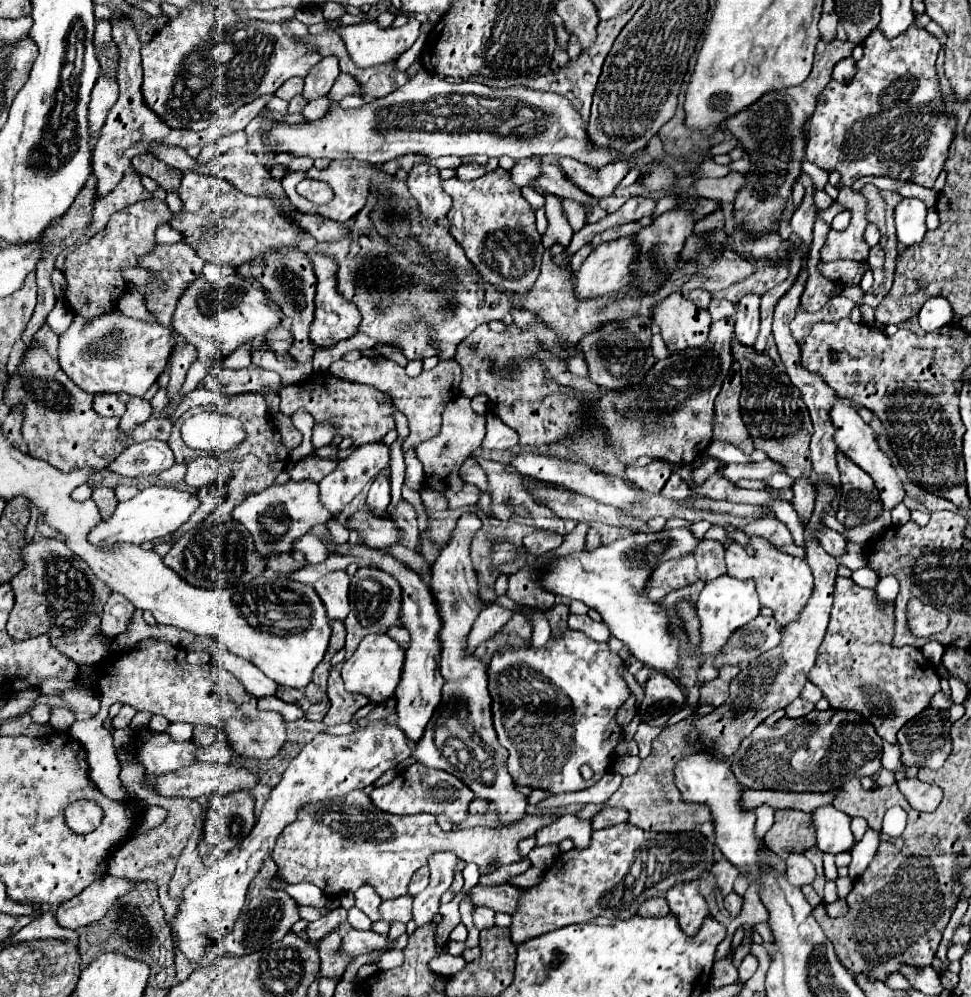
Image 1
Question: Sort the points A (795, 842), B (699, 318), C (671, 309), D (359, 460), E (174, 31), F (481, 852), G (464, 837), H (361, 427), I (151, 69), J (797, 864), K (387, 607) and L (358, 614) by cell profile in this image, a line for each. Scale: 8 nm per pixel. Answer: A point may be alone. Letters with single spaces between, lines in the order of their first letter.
A
B C
D
E I
F G
H
J
K L

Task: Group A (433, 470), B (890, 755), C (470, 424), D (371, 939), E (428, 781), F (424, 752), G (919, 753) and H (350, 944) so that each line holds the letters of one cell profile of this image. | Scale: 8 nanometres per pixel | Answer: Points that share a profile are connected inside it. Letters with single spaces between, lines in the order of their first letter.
A C
B
D H
E
F
G

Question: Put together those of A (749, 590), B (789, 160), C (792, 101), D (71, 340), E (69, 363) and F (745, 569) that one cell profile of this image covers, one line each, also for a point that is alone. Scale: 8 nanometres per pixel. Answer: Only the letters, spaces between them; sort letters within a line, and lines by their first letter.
A
B C
D E
F

